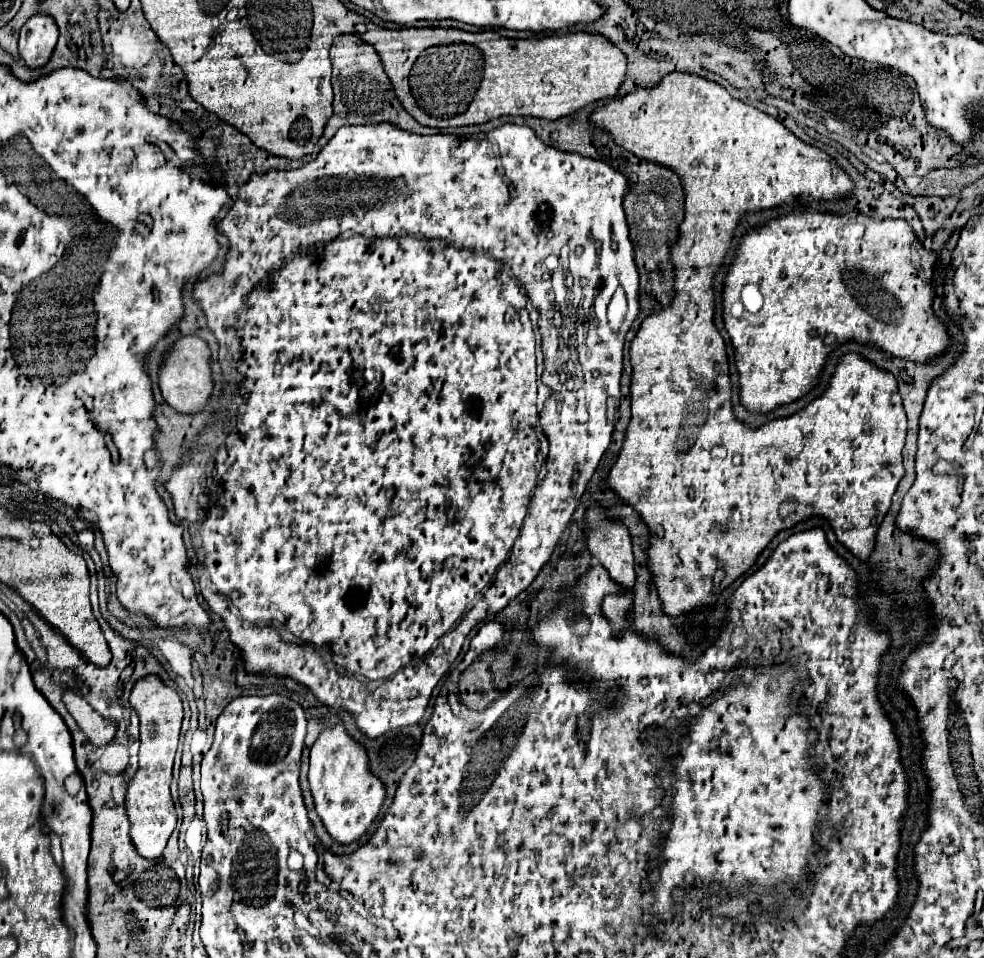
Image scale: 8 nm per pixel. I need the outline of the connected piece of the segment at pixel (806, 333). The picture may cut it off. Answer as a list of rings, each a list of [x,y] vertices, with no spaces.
[[[796,210],[788,212],[776,220],[770,220],[768,224],[760,228],[750,228],[734,254],[734,260],[724,276],[724,294],[722,294],[722,318],[724,318],[724,328],[732,340],[734,346],[734,360],[736,360],[736,370],[740,374],[740,404],[756,414],[764,414],[774,410],[776,406],[790,404],[794,400],[800,400],[806,396],[812,388],[818,386],[822,368],[826,366],[826,360],[830,352],[834,350],[832,346],[826,346],[826,336],[834,334],[838,340],[856,340],[860,344],[874,344],[876,348],[884,350],[886,354],[894,354],[896,358],[902,360],[912,360],[916,364],[928,364],[946,352],[952,350],[952,338],[948,334],[948,328],[944,322],[934,314],[932,310],[932,300],[934,300],[934,286],[932,286],[932,274],[936,266],[938,254],[930,252],[924,248],[924,244],[918,240],[916,232],[908,226],[906,220],[878,220],[876,216],[842,216],[836,212],[818,212],[818,210]]]

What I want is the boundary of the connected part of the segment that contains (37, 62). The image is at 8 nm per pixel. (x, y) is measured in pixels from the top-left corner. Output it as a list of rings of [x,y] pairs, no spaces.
[[[46,14],[32,16],[20,30],[20,56],[28,68],[42,68],[56,46],[58,28]]]

